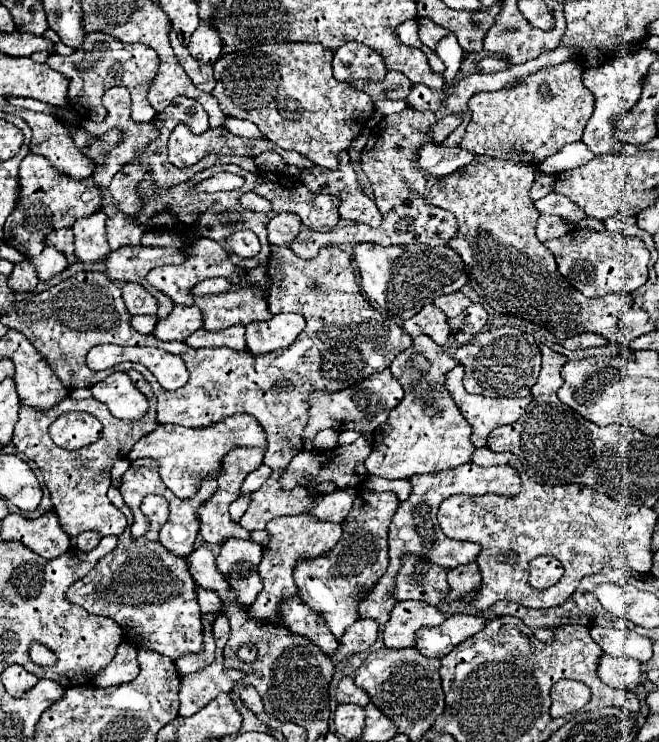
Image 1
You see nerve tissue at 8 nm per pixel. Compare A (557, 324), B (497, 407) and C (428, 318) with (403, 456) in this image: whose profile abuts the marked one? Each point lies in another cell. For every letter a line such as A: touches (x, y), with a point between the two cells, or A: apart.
A: apart
B: touches (458, 407)
C: touches (430, 339)

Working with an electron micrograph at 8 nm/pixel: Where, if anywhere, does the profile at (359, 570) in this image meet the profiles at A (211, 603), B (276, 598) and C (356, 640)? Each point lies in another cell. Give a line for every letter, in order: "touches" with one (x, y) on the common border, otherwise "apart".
A: apart
B: touches (312, 558)
C: touches (347, 628)

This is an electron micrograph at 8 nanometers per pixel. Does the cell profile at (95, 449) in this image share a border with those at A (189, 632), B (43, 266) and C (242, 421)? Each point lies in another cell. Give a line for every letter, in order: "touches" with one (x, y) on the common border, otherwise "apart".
A: touches (118, 509)
B: apart
C: touches (142, 437)

